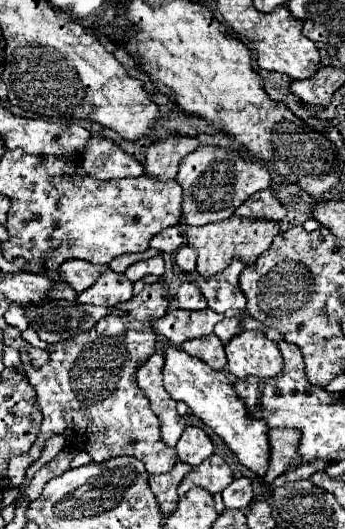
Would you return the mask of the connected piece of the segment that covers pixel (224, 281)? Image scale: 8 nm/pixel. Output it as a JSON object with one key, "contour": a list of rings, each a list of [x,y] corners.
{"contour":[[[233,259],[233,263],[223,271],[217,273],[209,279],[201,279],[201,275],[197,275],[197,271],[189,273],[187,277],[199,285],[199,289],[203,291],[203,295],[209,301],[209,307],[217,313],[225,313],[227,309],[245,309],[245,295],[239,289],[239,273],[243,271],[243,263],[241,259]]]}

